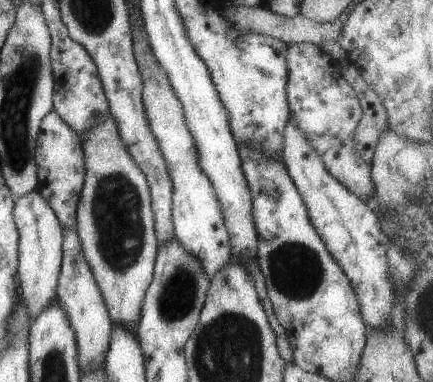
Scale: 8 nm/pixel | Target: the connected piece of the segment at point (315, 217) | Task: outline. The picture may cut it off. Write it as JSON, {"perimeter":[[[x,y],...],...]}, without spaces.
{"perimeter":[[[287,119],[283,127],[283,150],[281,157],[289,180],[297,188],[309,216],[309,224],[315,228],[329,256],[339,264],[341,272],[347,276],[361,313],[361,320],[373,332],[385,332],[391,327],[391,308],[393,308],[393,282],[389,278],[389,264],[385,251],[388,247],[388,234],[381,225],[379,216],[370,204],[361,202],[353,196],[341,182],[329,176],[323,168],[321,158],[313,152],[305,134]]]}

